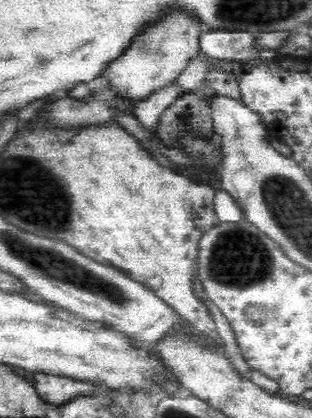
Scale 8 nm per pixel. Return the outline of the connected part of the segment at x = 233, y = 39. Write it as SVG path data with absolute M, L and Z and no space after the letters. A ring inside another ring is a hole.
M226 29L210 30L200 37L201 55L212 58L231 58L243 64L256 61L257 54L251 51L253 35Z

